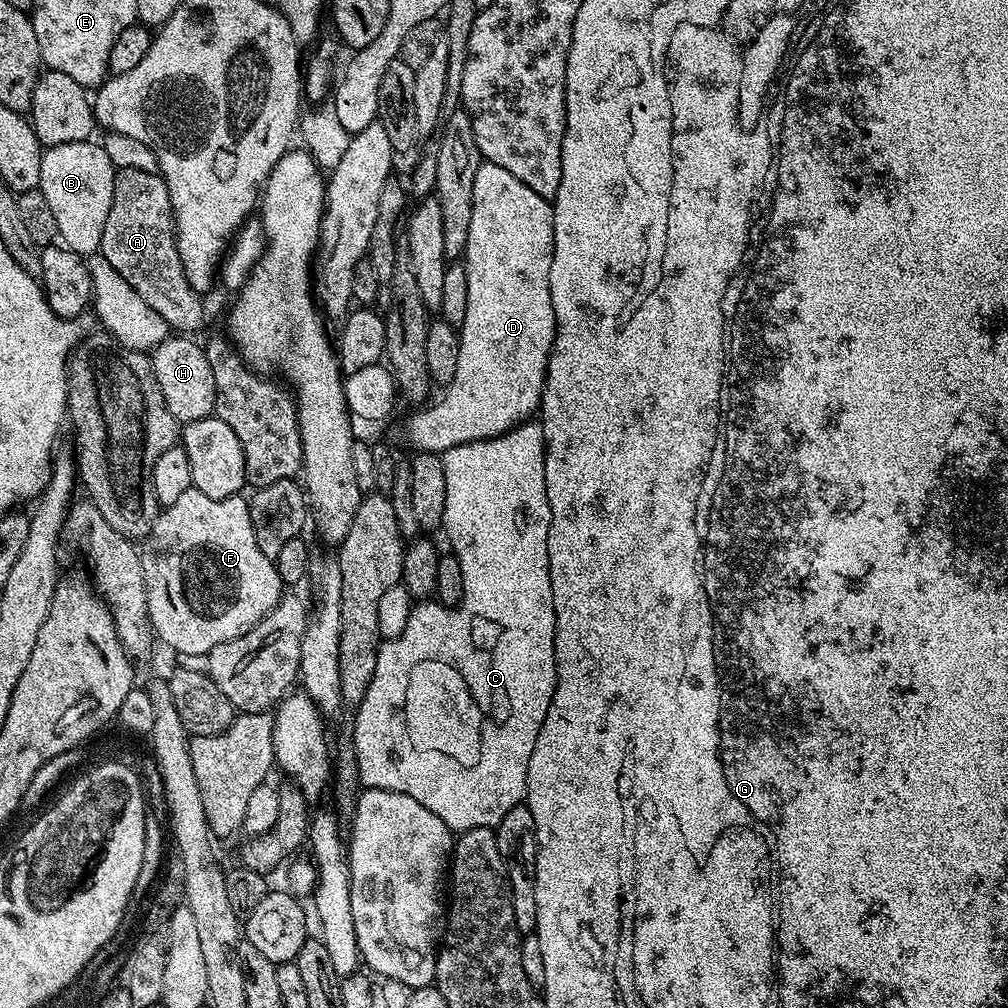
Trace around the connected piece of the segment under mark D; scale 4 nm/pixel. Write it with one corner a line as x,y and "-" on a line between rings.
482,162
482,163
480,163
480,165
479,165
479,166
478,166
478,174
474,174
474,190
473,190
473,191
472,191
472,209
471,209
471,210
470,210
470,234
469,234
469,235
468,235
468,237
467,237
467,238
466,238
466,246
465,246
465,247
464,247
464,254
463,254
463,257
462,257
462,263
463,263
463,266
464,266
464,269
465,269
465,270
466,270
466,318
465,318
465,319
464,319
464,320
463,320
463,321
462,321
462,323
461,323
461,324
460,324
460,325
459,325
459,326
458,326
458,331
459,331
459,333
460,333
460,349
459,349
459,350
458,350
458,370
454,370
454,378
453,378
453,379
452,379
452,381
451,381
451,382
450,382
450,383
449,383
449,384
448,384
448,385
446,385
446,387
445,387
445,388
444,388
444,389
443,389
443,392
444,392
444,397
442,397
442,398
441,398
441,400
440,400
440,401
438,401
438,402
437,402
437,404
436,404
436,405
434,405
434,406
433,406
433,408
428,408
428,407
425,407
425,408
424,408
424,409
423,409
423,410
420,410
420,411
424,411
424,410
425,410
425,412
420,412
420,413
418,413
418,414
417,414
417,416
412,416
412,417
410,417
410,418
409,418
409,420
408,420
408,421
406,421
406,422
405,422
405,424
404,424
404,436
405,436
405,438
406,438
406,439
408,439
408,444
409,444
409,446
410,446
410,447
412,447
412,450
415,450
415,451
416,451
416,452
435,452
435,453
437,453
437,454
443,454
443,453
444,453
444,452
445,452
445,451
446,451
446,450
450,450
450,449
451,449
451,448
453,448
453,447
454,447
454,446
462,446
462,445
463,445
463,444
469,444
469,443
470,443
470,442
478,442
478,441
479,441
479,440
489,440
489,439
490,439
490,438
494,438
494,437
495,437
495,436
501,436
501,434
503,434
503,432
509,432
509,431
510,431
510,430
511,430
511,429
512,429
512,428
515,428
515,427
516,427
516,425
518,425
518,424
522,424
522,423
525,423
525,422
528,422
528,421
531,421
531,420
532,420
532,419
533,419
533,417
535,417
535,416
536,416
536,415
537,415
537,412
538,412
538,409
539,409
539,406
540,406
540,396
541,396
541,394
543,394
543,393
544,393
544,379
545,379
545,378
546,378
546,370
547,370
547,369
548,369
548,355
550,355
550,354
551,354
551,353
552,353
552,339
554,339
554,338
555,338
555,337
556,337
556,319
555,319
555,318
554,318
554,306
553,306
553,305
552,305
552,303
551,303
551,302
550,302
550,262
551,262
551,261
552,261
552,255
553,255
553,254
554,254
554,218
553,218
553,217
552,217
552,206
551,206
551,203
549,203
549,201
547,201
547,200
543,200
543,199
542,199
542,197
541,197
541,196
539,196
539,195
538,195
538,194
534,194
534,190
530,190
530,186
526,186
526,182
518,182
518,178
514,178
514,174
510,174
510,170
506,170
506,169
505,169
505,168
503,168
503,167
502,167
502,166
494,166
494,165
493,165
493,164
490,164
490,163
487,163
487,162

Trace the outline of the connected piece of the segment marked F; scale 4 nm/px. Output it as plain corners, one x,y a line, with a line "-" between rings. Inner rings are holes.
190,487
178,502
167,505
157,516
152,533
139,549
146,582
148,618
153,633
184,656
207,657
214,646
246,634
263,616
273,612
282,595
282,585
273,560
258,550
250,522
248,500
243,495
215,500

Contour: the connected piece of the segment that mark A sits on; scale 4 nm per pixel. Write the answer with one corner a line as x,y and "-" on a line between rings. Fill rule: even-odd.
122,168
114,178
114,202
102,230
99,253
118,270
139,297
160,314
176,334
192,334
204,320
201,293
186,282
176,245
176,223
163,176
146,170

